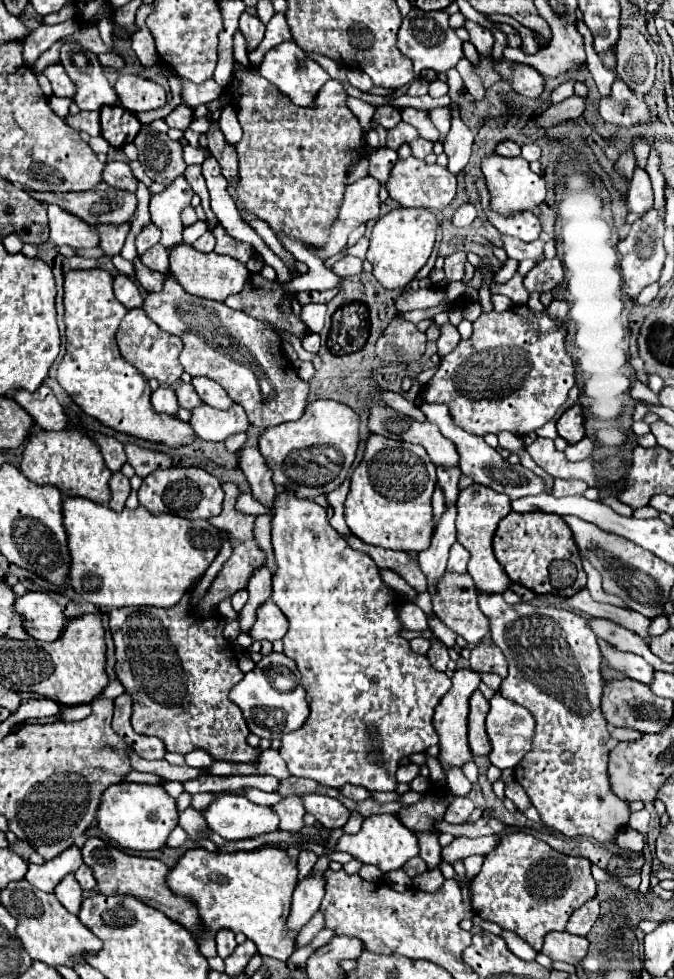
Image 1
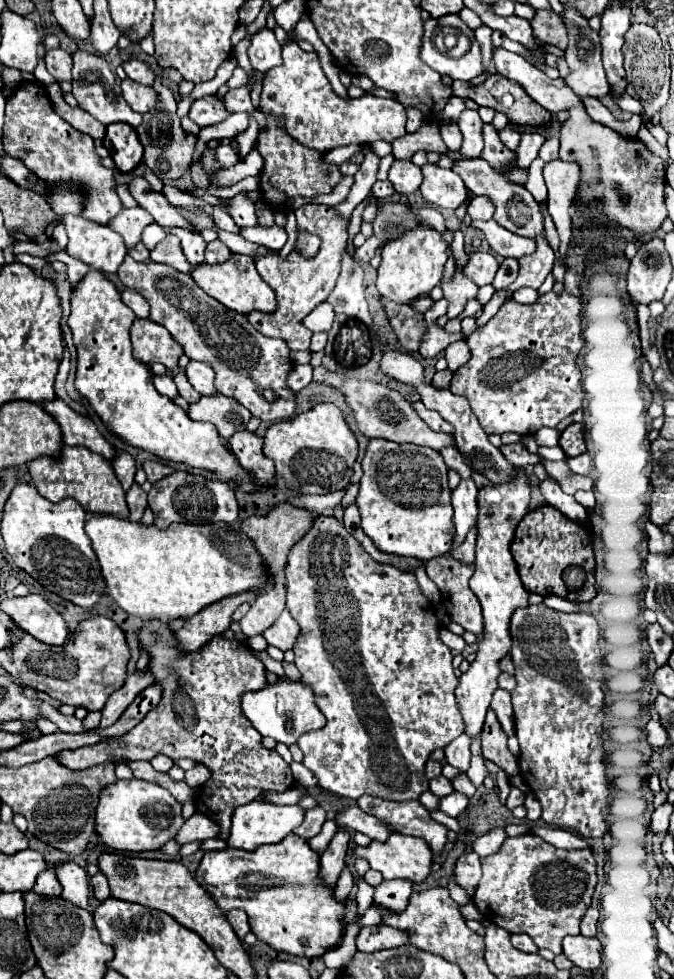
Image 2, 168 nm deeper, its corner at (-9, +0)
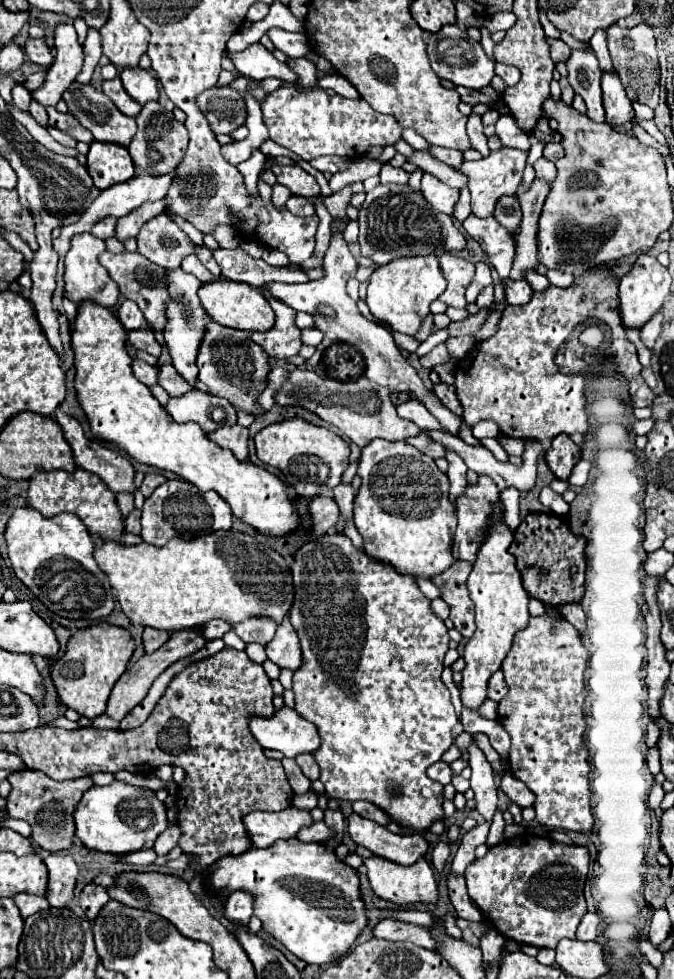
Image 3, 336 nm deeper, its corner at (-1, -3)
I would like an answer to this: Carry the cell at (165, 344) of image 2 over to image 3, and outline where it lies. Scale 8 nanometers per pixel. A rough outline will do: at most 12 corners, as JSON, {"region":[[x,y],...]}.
{"region":[[151,329],[129,333],[135,349],[143,349],[155,357],[161,345]]}

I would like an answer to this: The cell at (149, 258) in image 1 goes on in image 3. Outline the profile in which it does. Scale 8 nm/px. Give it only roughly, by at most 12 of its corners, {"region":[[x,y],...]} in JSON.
{"region":[[165,213],[147,221],[137,253],[165,269],[195,253]]}

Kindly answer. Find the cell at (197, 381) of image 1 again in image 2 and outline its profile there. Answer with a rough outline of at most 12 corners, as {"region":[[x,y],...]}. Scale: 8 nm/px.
{"region":[[189,362],[185,376],[199,394],[217,394],[207,364]]}

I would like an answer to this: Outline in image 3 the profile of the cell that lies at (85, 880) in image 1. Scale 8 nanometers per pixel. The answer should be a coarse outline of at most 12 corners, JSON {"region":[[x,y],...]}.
{"region":[[95,883],[83,887],[79,905],[89,921],[111,897]]}

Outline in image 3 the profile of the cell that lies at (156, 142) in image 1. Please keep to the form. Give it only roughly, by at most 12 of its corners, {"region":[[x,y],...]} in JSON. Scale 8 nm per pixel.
{"region":[[159,101],[137,115],[129,155],[139,169],[171,173],[189,145],[185,125]]}

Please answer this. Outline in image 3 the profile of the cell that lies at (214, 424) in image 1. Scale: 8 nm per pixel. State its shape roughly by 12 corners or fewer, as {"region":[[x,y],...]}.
{"region":[[191,389],[163,409],[205,433],[237,423],[227,399]]}

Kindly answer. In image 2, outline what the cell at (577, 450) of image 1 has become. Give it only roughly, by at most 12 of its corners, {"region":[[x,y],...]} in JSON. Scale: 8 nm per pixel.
{"region":[[589,452],[567,458],[569,468],[575,474],[591,472]]}

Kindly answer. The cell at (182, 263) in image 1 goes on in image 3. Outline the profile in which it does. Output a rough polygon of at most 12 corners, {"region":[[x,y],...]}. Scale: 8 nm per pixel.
{"region":[[221,277],[199,299],[223,327],[269,331],[275,313],[247,283]]}

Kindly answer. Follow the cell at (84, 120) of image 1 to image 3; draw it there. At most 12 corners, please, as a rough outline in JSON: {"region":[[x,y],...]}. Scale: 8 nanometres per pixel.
{"region":[[47,109],[49,125],[83,143],[93,141],[91,133],[69,113]]}

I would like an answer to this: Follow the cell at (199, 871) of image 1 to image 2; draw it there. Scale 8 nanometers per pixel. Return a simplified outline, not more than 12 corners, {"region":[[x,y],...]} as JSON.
{"region":[[289,834],[205,852],[195,880],[273,950],[323,956],[343,904]]}

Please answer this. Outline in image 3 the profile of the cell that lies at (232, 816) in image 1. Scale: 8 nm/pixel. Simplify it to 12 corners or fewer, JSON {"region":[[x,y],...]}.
{"region":[[309,811],[249,813],[243,823],[255,847],[293,839]]}

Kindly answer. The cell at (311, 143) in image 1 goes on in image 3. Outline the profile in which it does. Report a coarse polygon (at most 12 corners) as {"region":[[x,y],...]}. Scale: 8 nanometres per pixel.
{"region":[[275,165],[277,183],[293,195],[315,197],[319,183],[305,169]]}

